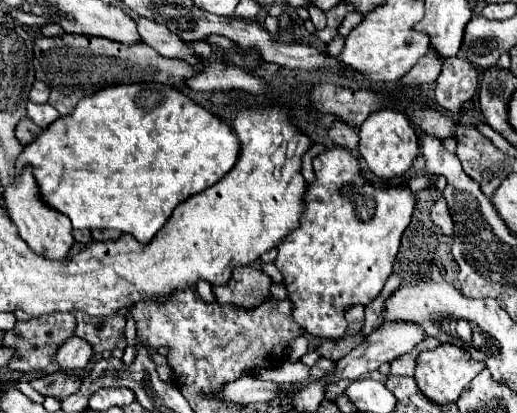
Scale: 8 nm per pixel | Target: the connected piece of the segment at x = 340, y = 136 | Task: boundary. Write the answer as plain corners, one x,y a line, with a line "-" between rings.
336,119
334,125
330,127
328,135
332,137
332,141
334,141
336,145
340,145
340,147
344,145
344,149
348,149
348,151
354,151
356,145
358,145
358,133
356,133
354,125
350,125
350,123
346,123
346,121

